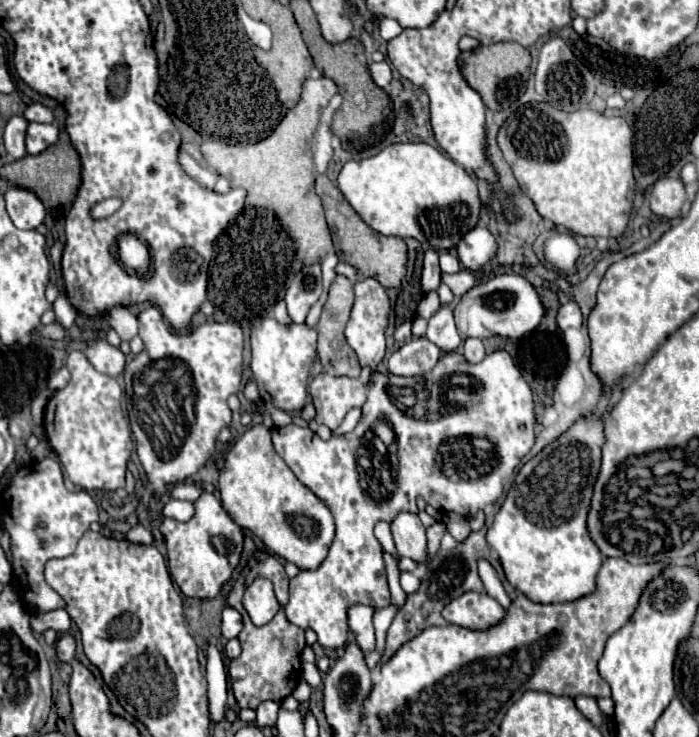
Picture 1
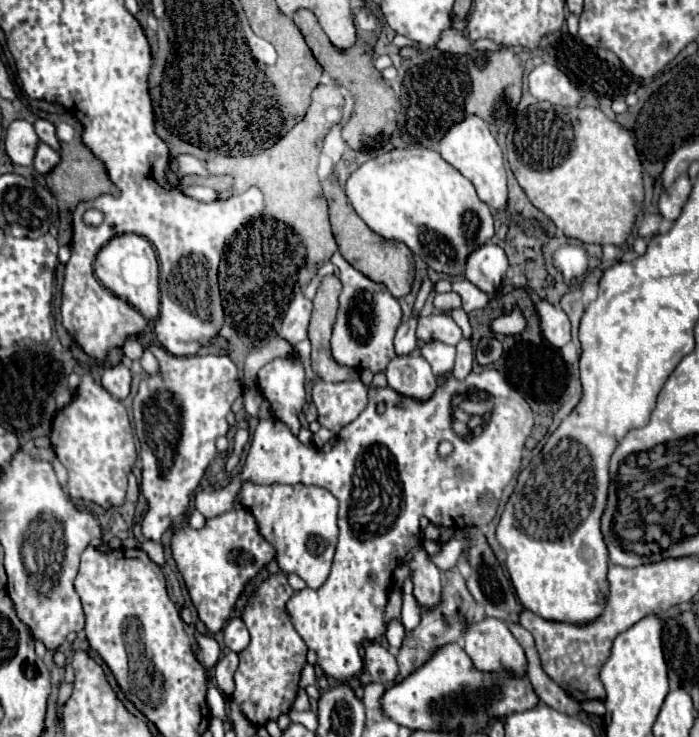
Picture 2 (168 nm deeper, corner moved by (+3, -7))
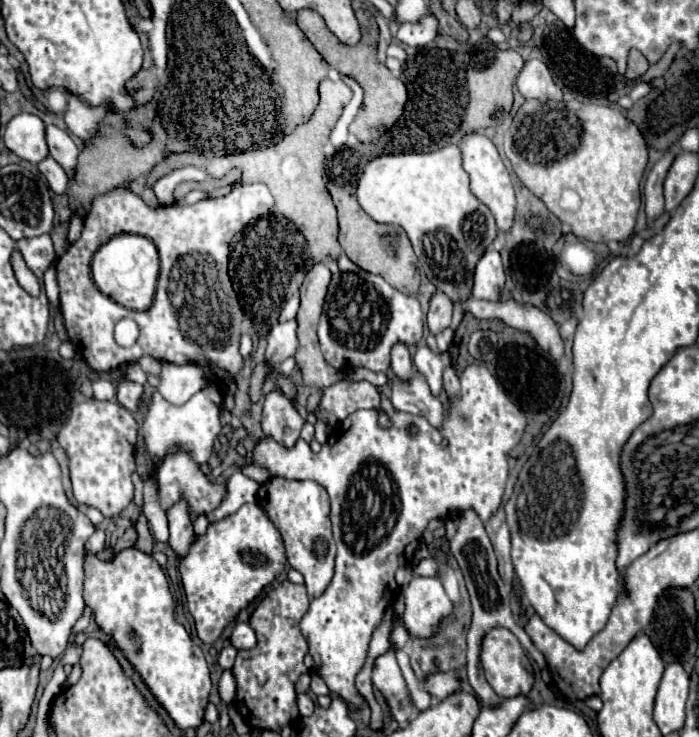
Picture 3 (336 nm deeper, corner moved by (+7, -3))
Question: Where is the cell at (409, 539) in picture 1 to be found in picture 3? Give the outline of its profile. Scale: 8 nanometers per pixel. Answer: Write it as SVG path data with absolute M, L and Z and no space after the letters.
M412 577L404 589L406 611L404 625L410 635L430 637L436 631L440 619L452 613L452 601L448 599L438 577Z

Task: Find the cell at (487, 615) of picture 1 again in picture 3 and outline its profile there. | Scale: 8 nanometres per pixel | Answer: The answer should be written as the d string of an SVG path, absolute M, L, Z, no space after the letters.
M494 627L490 629L484 639L482 639L482 651L480 651L480 661L486 673L486 681L492 685L492 689L504 697L516 697L520 693L528 693L532 683L534 683L534 675L532 675L532 667L528 663L528 657L520 645L520 641L504 627Z

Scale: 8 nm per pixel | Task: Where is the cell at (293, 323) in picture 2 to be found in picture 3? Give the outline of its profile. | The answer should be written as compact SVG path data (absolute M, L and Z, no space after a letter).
M296 319L278 323L272 327L270 335L268 335L268 347L264 353L264 361L280 367L280 363L292 355L296 355L298 349L298 337L296 337Z

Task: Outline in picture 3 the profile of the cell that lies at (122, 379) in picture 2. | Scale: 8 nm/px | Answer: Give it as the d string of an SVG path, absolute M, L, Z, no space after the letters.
M124 379L124 381L120 381L120 383L116 385L116 399L118 399L118 403L124 405L128 411L134 411L134 409L138 407L138 401L140 401L142 393L144 393L142 385L138 385L138 383L134 383L134 381L128 381L128 379Z

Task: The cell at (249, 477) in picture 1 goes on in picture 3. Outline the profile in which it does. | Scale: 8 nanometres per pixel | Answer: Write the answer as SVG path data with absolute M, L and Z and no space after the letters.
M274 477L260 487L256 499L258 505L264 509L264 513L268 515L268 519L280 531L290 567L294 567L304 575L308 595L318 597L328 587L334 575L334 555L336 555L332 523L330 523L328 491L324 491L320 483L288 481L282 477Z

